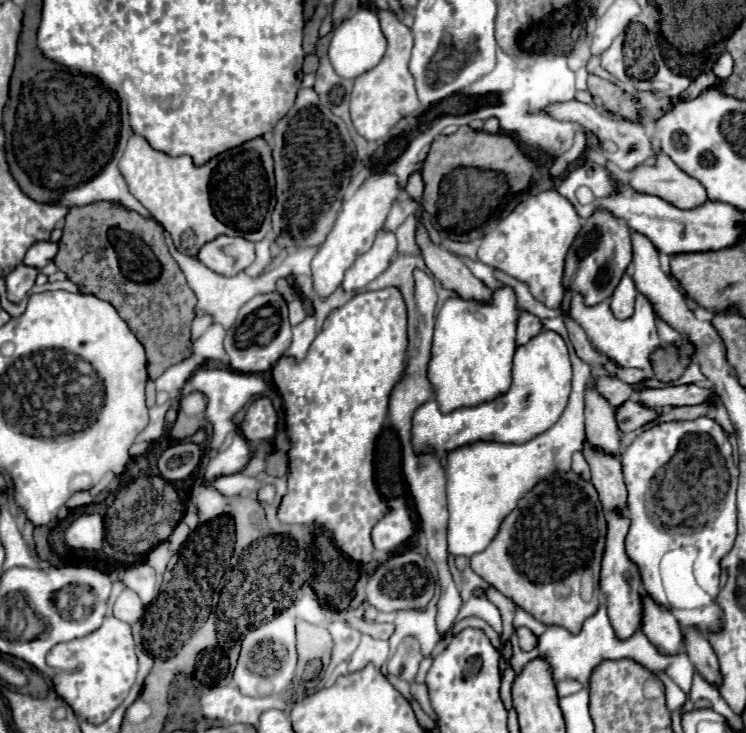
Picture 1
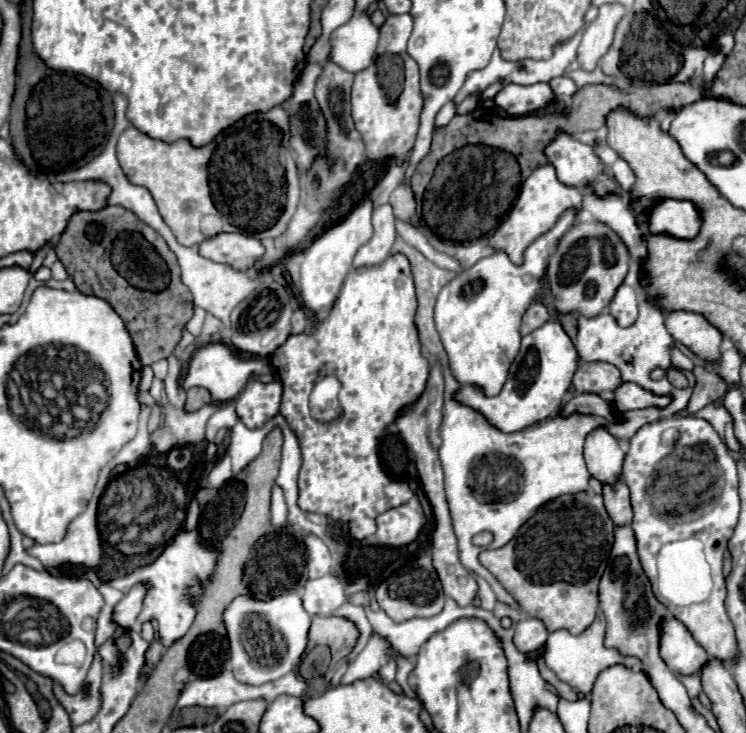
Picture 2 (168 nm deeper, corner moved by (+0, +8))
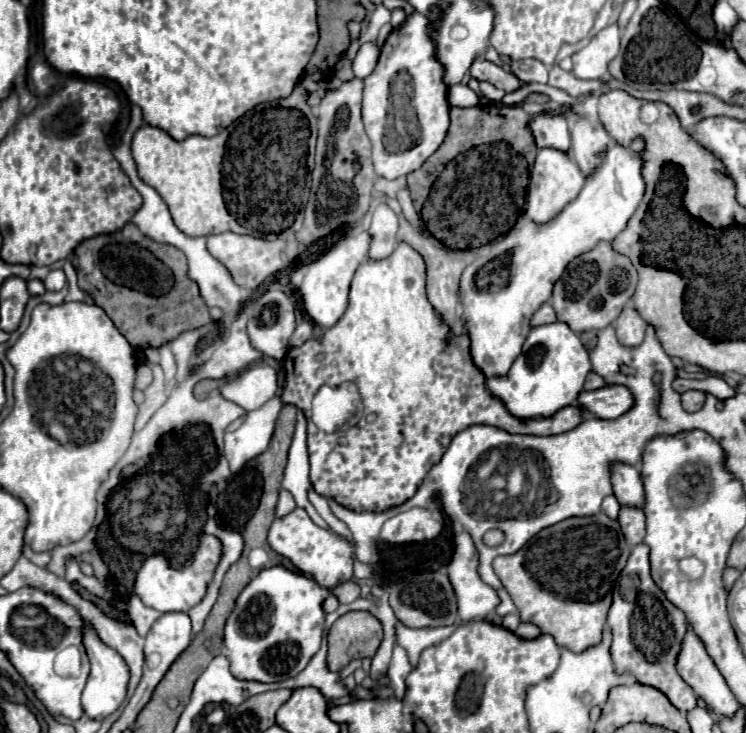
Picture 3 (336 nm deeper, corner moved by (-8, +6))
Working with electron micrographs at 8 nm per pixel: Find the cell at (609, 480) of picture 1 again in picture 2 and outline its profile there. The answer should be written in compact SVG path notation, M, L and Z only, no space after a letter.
M620 478L616 484L604 486L604 506L614 520L616 526L632 524L632 506L630 506L630 492L626 482Z

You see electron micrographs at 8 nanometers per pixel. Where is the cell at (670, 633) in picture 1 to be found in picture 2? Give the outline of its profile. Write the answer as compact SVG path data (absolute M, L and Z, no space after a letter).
M664 620L660 638L660 656L678 676L700 674L710 656L696 644L692 634L678 620Z

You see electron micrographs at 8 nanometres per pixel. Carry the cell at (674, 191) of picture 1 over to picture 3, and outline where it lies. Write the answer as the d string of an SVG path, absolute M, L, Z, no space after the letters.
M618 144L608 154L576 200L572 200L552 222L536 226L534 222L516 224L500 238L490 254L468 264L460 278L462 292L462 332L470 338L472 362L482 370L484 378L504 376L522 352L522 344L530 332L532 314L548 302L554 282L564 266L584 250L592 250L596 242L612 242L638 208L644 196L644 180L640 174L642 160L630 148Z

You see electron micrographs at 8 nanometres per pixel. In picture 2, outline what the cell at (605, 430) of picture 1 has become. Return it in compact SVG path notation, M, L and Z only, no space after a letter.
M604 428L594 430L586 438L584 458L588 464L588 472L602 484L614 484L616 480L620 480L624 456L626 454L620 442Z

